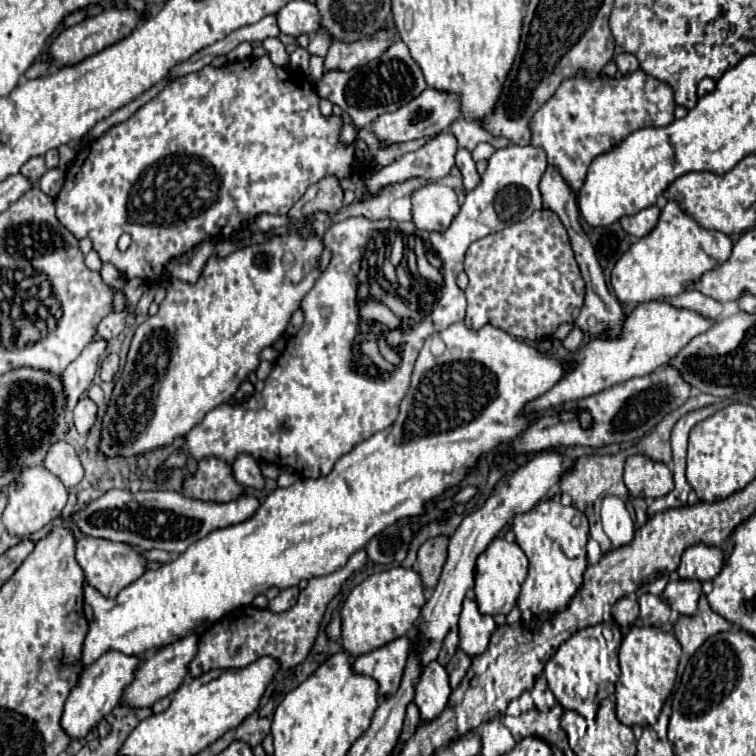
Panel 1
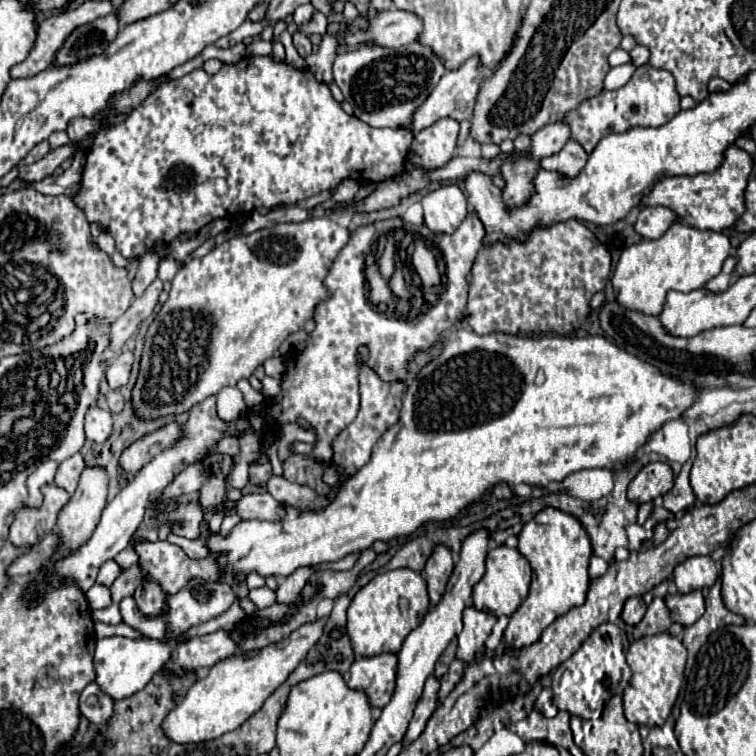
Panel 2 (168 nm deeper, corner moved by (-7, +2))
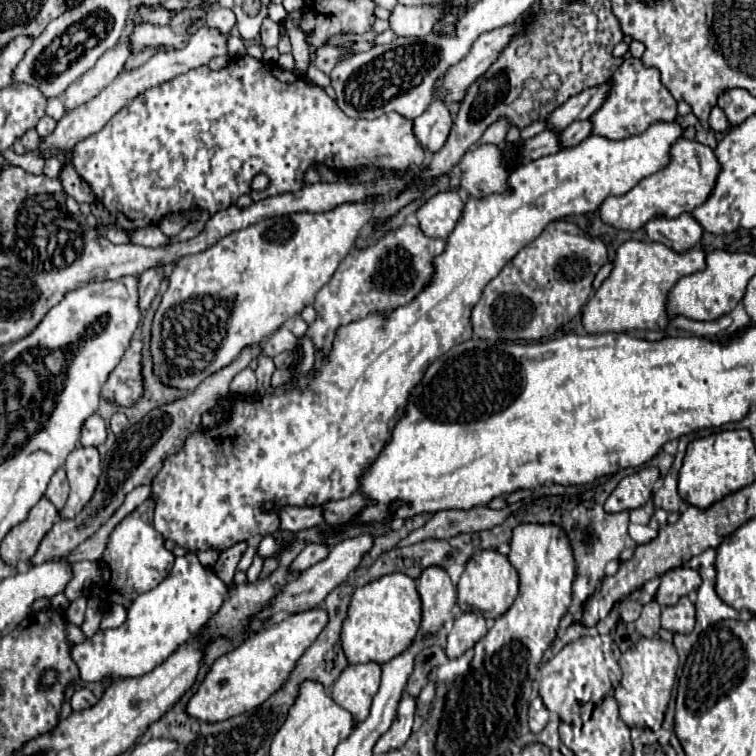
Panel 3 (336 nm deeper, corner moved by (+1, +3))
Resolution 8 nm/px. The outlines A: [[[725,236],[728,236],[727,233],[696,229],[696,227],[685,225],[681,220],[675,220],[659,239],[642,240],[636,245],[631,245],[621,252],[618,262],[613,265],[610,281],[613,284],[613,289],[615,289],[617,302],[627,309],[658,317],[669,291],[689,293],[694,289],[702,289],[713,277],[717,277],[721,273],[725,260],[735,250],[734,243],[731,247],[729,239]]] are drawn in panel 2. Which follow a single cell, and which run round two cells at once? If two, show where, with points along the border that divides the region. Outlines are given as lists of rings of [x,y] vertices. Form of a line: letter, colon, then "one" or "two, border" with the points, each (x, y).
A: one

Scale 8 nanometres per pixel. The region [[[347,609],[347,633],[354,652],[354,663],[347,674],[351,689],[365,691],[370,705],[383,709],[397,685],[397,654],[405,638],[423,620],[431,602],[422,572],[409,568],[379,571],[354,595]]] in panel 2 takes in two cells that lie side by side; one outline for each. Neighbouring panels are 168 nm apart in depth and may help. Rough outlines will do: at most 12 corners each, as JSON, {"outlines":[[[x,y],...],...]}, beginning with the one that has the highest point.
{"outlines":[[[379,571],[354,595],[354,656],[399,653],[431,602],[422,572]],[[396,653],[355,657],[348,686],[383,709],[397,685]]]}

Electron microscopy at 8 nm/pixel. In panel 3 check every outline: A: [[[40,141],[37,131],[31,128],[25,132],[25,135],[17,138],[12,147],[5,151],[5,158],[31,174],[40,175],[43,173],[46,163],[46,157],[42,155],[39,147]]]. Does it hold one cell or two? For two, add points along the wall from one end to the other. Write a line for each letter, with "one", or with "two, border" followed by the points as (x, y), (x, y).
A: two, border (38, 147), (19, 154), (11, 149)

